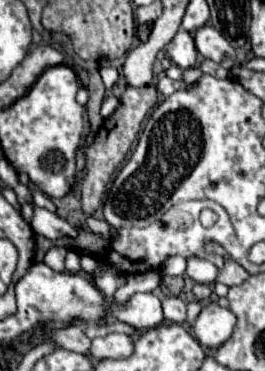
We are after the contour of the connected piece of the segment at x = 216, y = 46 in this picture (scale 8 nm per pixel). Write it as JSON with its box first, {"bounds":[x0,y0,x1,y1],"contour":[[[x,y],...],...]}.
{"bounds":[194,25,236,69],"contour":[[[204,25],[194,33],[194,43],[196,49],[202,57],[216,61],[218,65],[222,65],[224,69],[232,69],[234,61],[236,61],[236,53],[234,47],[226,41],[226,37],[222,33],[218,33],[212,25]]]}

